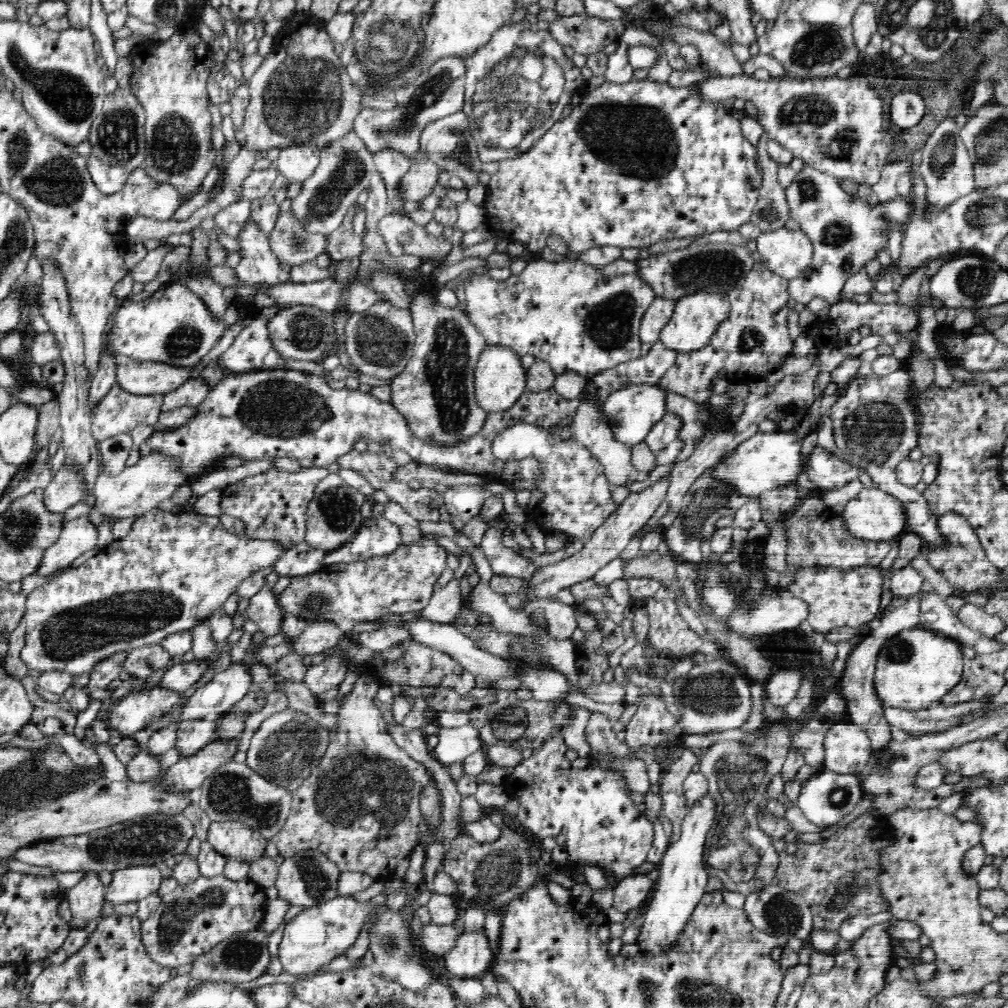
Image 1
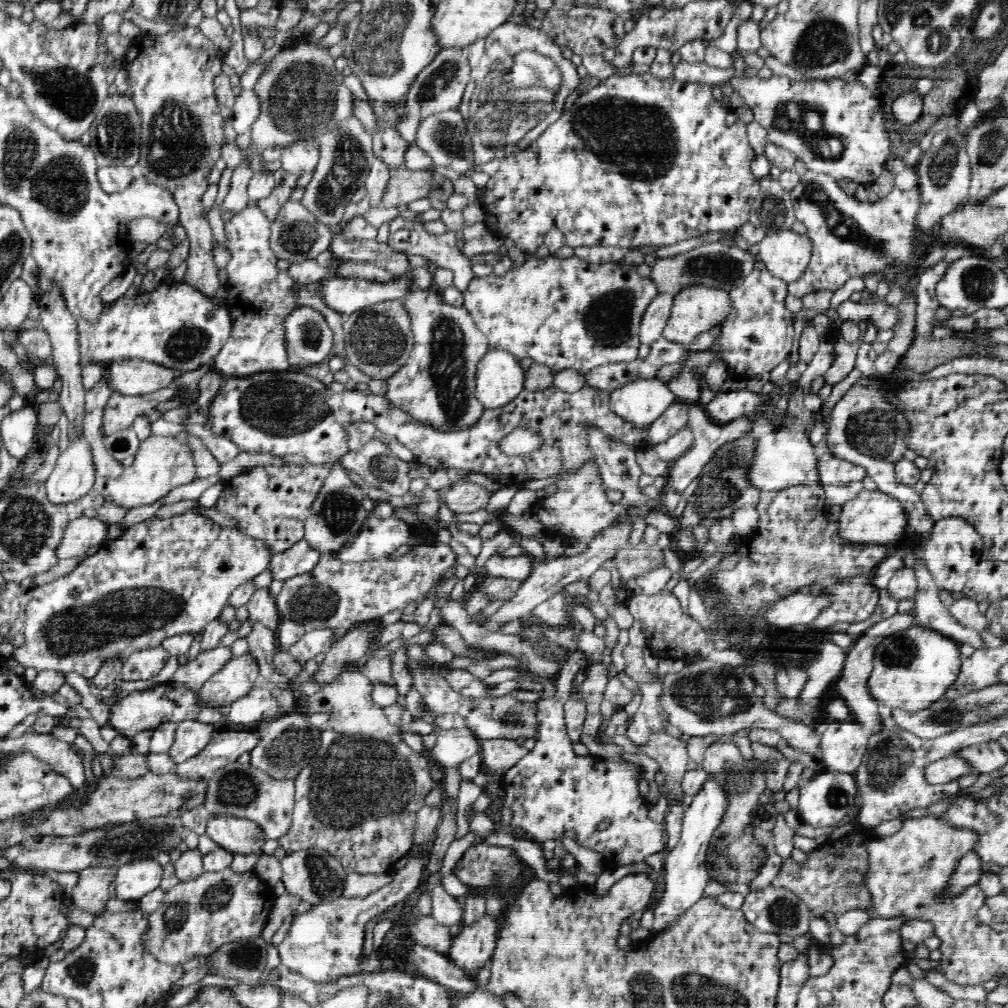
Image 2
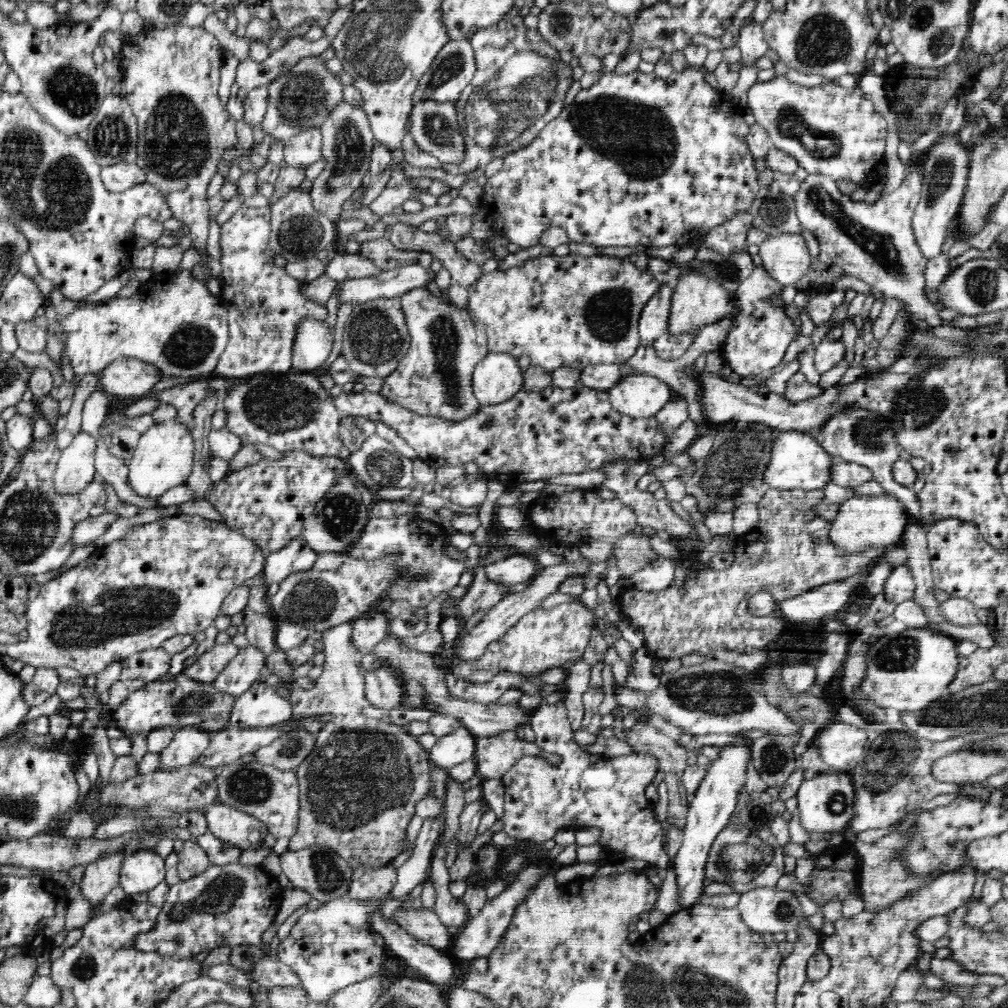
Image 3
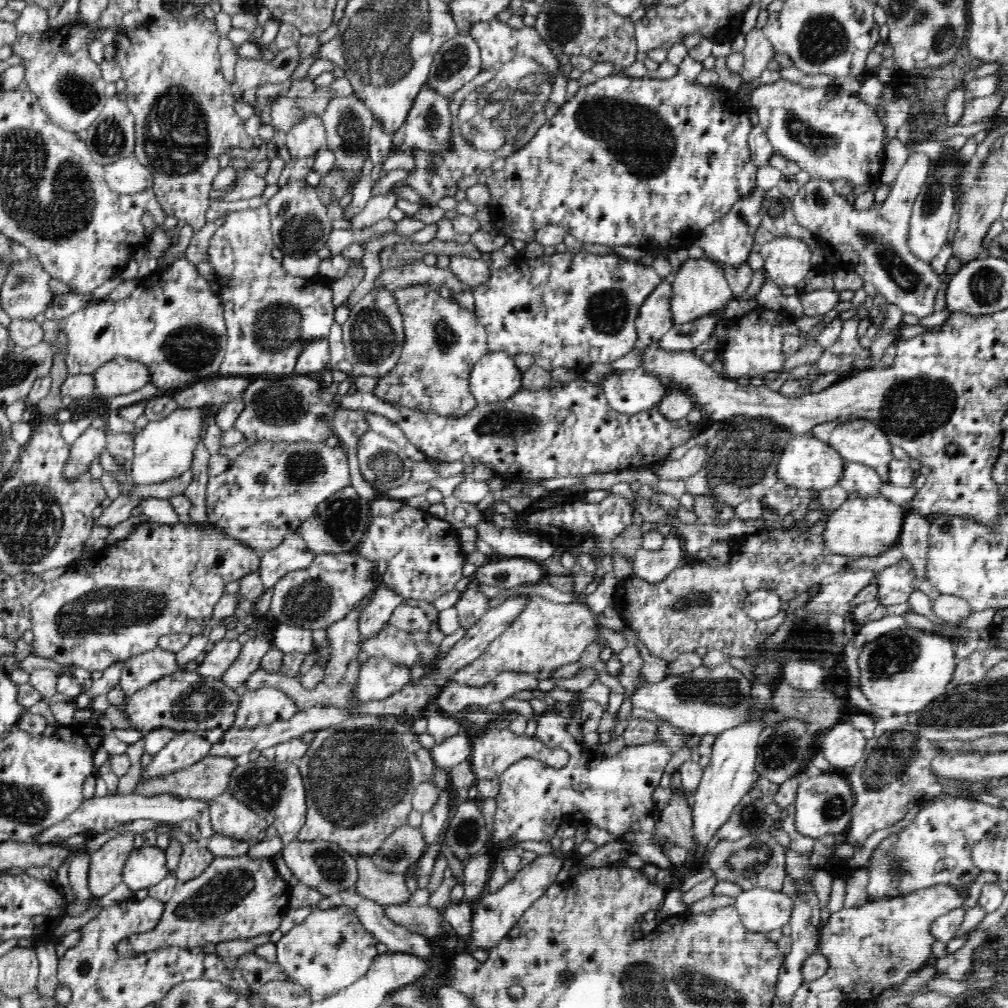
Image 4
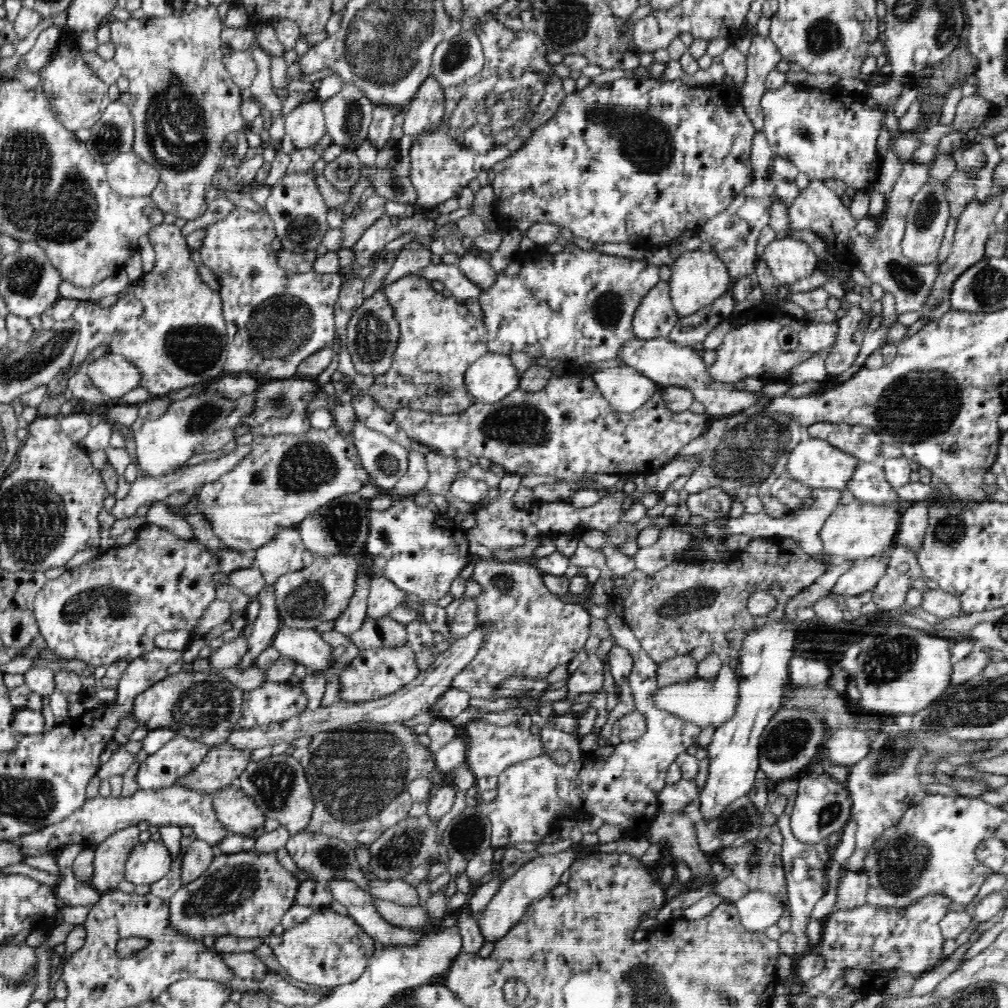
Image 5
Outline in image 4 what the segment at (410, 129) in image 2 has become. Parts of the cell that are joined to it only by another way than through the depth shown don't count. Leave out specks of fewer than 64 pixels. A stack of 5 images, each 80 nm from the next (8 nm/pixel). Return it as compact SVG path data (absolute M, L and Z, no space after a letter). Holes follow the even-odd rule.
M457 34L434 55L425 84L447 100L482 70L480 47L470 34Z

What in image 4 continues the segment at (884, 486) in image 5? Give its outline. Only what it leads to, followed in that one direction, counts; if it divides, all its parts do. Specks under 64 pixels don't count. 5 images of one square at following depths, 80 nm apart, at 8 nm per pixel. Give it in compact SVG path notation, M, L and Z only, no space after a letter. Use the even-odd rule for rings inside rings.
M846 462L846 472L838 484L848 492L858 492L860 497L872 498L880 495L878 489L883 484L876 469L866 464Z

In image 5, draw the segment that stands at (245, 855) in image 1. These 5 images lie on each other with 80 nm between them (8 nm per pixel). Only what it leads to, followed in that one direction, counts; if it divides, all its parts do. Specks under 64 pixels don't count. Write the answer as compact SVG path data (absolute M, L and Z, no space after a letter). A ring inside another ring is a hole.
M234 785L226 786L213 794L212 805L228 834L243 834L257 839L265 832L264 813L244 790Z

